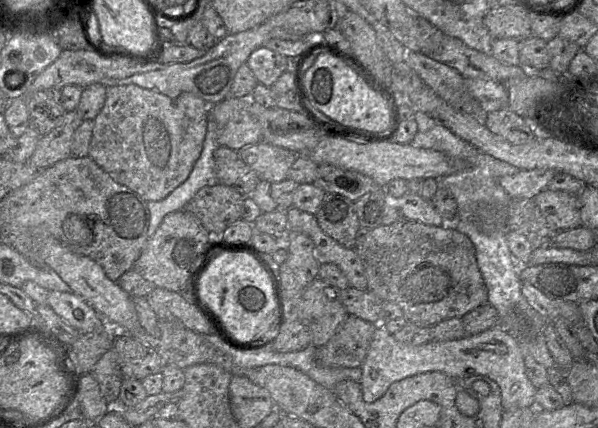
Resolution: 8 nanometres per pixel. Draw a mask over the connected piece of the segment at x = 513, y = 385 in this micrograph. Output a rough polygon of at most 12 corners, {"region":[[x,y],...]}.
{"region":[[377,325],[365,402],[401,379],[485,375],[503,409],[535,407],[518,339],[498,325],[460,339],[397,341]]}

